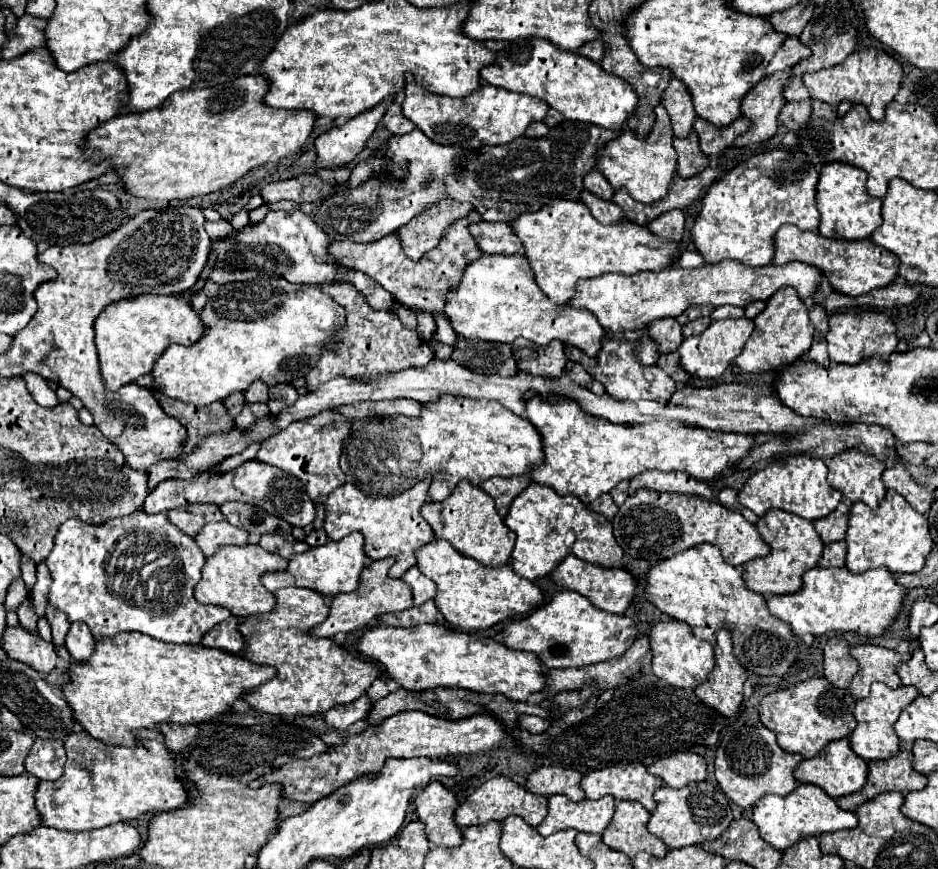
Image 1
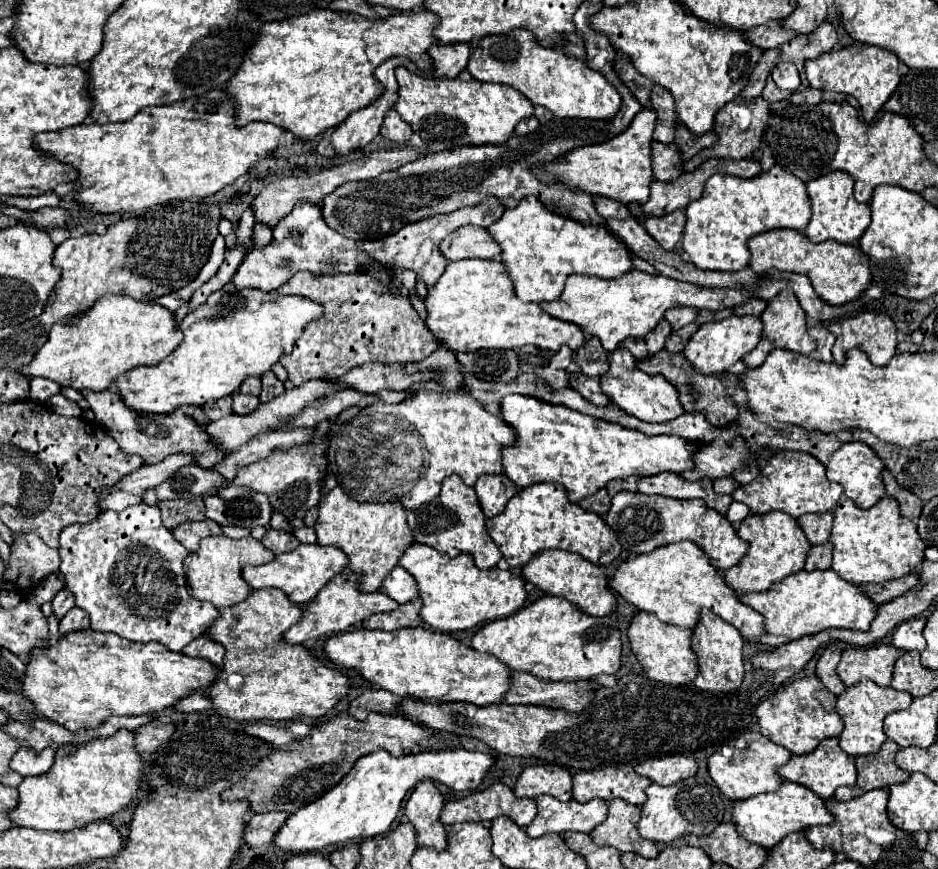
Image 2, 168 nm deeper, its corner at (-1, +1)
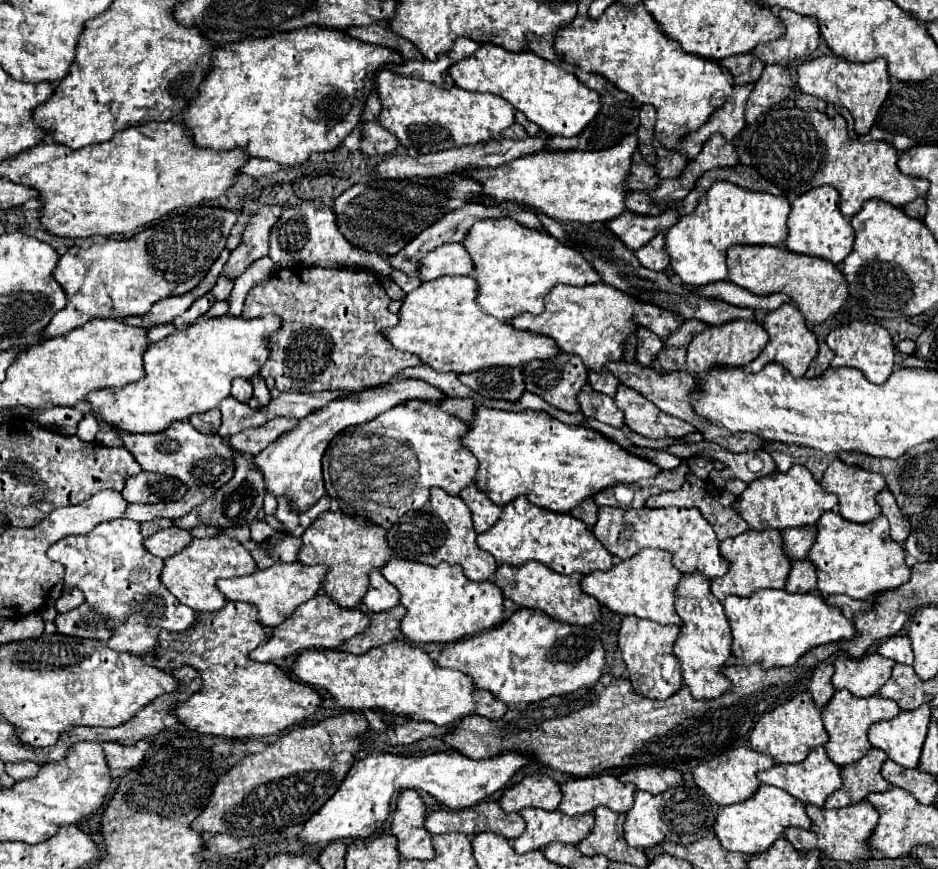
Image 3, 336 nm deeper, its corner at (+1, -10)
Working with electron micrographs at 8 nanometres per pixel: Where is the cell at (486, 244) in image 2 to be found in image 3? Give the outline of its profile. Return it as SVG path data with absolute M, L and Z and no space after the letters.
M447 243L419 259L421 281L431 281L443 275L473 275L471 259L461 243Z

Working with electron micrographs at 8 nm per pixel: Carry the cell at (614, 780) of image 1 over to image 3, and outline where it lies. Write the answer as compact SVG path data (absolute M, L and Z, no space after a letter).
M613 775L571 779L561 785L563 799L559 811L569 816L591 813L595 807L605 805L615 813L625 813L631 807L635 785L621 783Z

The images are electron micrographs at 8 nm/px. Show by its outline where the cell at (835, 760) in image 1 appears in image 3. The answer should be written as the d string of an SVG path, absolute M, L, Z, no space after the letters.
M815 747L811 749L811 753L805 757L805 761L795 763L795 765L773 765L767 771L759 771L759 781L765 785L773 785L779 787L783 791L787 791L789 795L793 795L795 799L803 801L803 803L813 803L817 807L823 807L823 801L835 793L841 785L841 777L839 777L841 769L825 757L825 749L823 747Z

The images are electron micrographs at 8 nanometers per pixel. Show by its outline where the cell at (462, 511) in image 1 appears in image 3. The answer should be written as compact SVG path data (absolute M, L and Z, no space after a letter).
M439 487L431 489L431 499L419 511L405 513L395 525L387 529L387 543L393 549L393 557L427 565L439 565L441 561L451 565L457 563L463 567L467 579L485 581L495 573L497 561L487 551L477 547L475 537L477 533L473 531L471 511L467 505L463 505L461 497L453 497Z

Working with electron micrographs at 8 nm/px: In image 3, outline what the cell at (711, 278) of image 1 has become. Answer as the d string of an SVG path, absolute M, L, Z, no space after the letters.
M603 283L587 287L555 285L555 289L545 295L545 311L541 315L523 313L513 317L511 325L519 331L551 337L559 347L559 353L577 355L589 371L599 373L607 361L619 361L623 357L623 343L637 329L633 323L633 309L641 305L639 299L627 297Z

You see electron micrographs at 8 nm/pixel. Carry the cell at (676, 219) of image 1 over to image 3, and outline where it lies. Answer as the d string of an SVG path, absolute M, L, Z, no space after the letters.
M663 233L655 235L647 245L637 249L635 255L641 261L641 265L651 271L663 271L669 267L667 253L663 253Z

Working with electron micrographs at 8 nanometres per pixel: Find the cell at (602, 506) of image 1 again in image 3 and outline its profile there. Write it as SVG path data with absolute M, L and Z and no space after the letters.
M589 497L589 499L583 499L577 507L573 507L569 513L573 515L573 517L577 517L577 519L581 519L587 527L593 527L595 525L595 521L597 521L597 505L595 505L595 501Z

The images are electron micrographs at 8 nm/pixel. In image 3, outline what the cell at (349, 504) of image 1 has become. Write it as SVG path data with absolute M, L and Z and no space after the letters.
M327 511L317 517L303 533L297 561L303 565L325 565L327 573L321 589L343 609L353 609L367 593L367 573L381 569L391 559L391 547L385 541L385 529L379 525L367 525L357 517L347 517L341 511Z

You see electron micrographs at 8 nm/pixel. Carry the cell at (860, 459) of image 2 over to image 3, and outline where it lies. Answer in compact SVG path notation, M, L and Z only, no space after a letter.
M835 459L827 467L827 471L823 473L821 485L823 485L825 491L835 493L839 497L839 515L843 519L853 521L853 523L867 523L867 521L873 521L873 519L877 519L881 515L879 505L875 503L875 495L885 489L885 477L883 475L863 471L863 469L855 469L855 467L847 467L839 459Z

